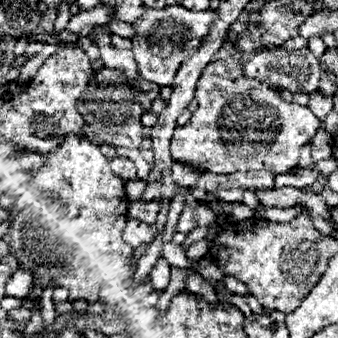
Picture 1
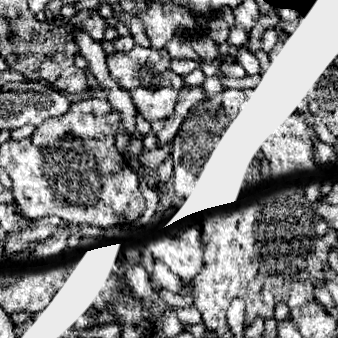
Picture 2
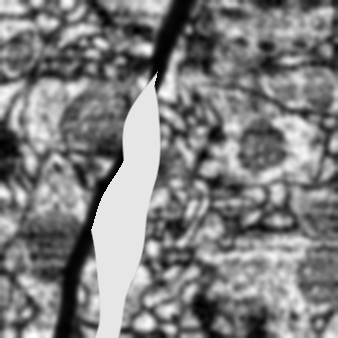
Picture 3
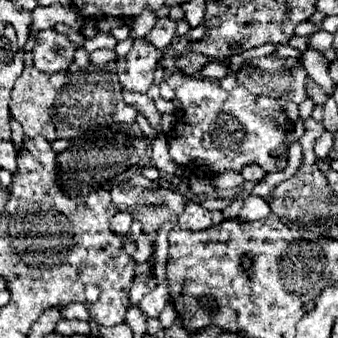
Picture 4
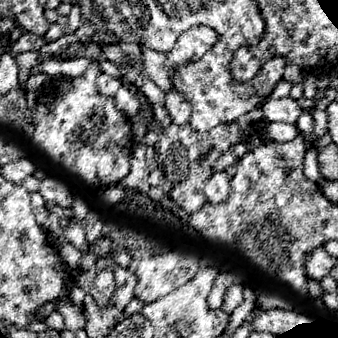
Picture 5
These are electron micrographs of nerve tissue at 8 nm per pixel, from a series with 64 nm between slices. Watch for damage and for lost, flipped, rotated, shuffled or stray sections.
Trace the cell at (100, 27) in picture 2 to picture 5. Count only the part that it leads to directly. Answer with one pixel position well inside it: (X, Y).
(18, 171)

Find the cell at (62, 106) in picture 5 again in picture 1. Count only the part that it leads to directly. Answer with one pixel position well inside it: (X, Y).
(241, 125)

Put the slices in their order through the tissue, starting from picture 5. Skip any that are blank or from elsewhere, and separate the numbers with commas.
5, 4, 3, 2, 1

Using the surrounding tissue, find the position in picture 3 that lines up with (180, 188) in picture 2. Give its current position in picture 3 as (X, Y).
(165, 158)

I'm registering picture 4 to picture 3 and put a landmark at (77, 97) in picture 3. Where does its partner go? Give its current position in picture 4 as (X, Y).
(66, 87)

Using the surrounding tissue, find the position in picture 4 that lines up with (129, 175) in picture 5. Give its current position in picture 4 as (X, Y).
(167, 156)

